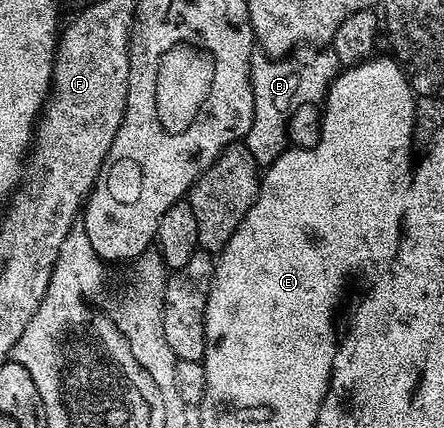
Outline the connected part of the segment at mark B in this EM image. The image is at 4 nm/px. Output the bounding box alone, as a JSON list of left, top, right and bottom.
[243,45,339,168]

